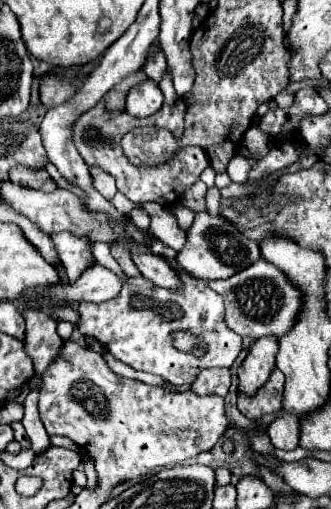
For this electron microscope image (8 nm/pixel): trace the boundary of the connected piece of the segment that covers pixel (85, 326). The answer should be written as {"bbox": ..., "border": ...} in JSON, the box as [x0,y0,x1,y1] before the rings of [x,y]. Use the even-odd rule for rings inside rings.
{"bbox":[79,273,241,385],"border":[[[189,273],[179,275],[179,279],[179,289],[163,289],[139,275],[125,283],[129,285],[129,293],[123,293],[123,297],[117,297],[117,301],[107,301],[103,305],[81,301],[79,331],[101,341],[121,363],[137,371],[161,375],[173,385],[191,385],[207,367],[231,367],[241,351],[241,337],[237,337],[237,333],[229,331],[225,325],[221,295],[207,287],[207,283],[189,277]],[[175,329],[201,335],[201,339],[207,343],[207,355],[197,359],[171,347],[171,331]]]}

